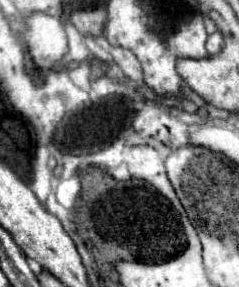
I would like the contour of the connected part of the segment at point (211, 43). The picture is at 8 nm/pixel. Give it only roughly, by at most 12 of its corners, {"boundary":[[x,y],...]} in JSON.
{"boundary":[[217,30],[207,40],[207,52],[221,52],[223,34]]}

